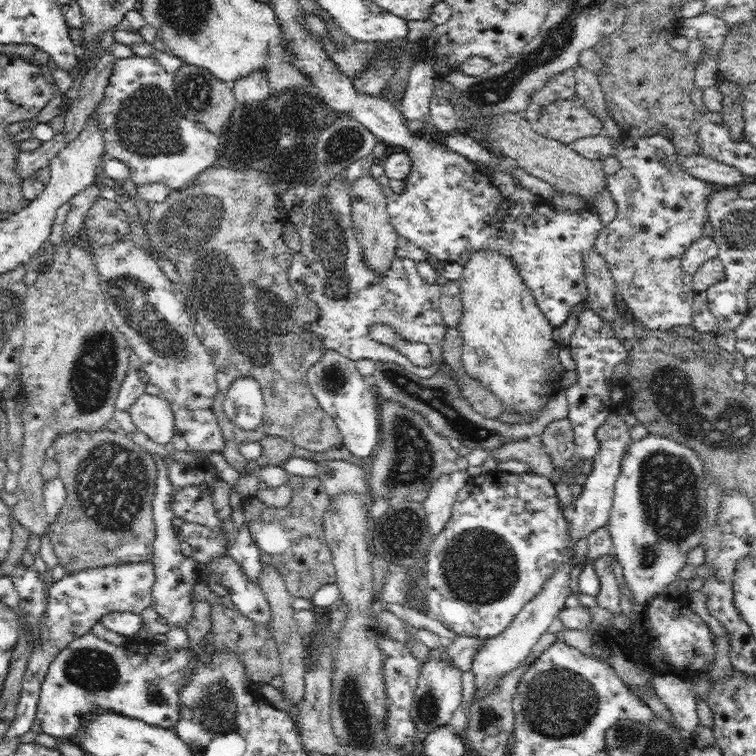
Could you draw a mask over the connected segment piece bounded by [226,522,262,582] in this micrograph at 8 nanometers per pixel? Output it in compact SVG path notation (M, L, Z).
M246 522L238 530L235 541L227 549L226 555L230 555L242 567L244 574L252 582L259 582L260 574L262 574L262 563L260 562L257 544L251 537L249 526Z

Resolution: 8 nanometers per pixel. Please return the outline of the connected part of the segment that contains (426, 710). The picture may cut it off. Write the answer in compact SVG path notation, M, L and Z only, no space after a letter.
M432 651L429 660L422 664L419 674L418 687L414 692L411 706L411 720L415 722L417 736L424 737L434 732L438 726L449 724L454 711L463 699L462 671L442 659L441 651Z

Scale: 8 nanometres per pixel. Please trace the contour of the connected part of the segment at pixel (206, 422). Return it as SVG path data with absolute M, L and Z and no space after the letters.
M172 406L174 436L169 447L186 452L221 452L225 440L211 409L192 411Z

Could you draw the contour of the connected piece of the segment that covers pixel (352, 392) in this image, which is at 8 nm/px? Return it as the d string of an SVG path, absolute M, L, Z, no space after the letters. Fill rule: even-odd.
M326 349L322 358L309 368L306 378L323 412L338 425L345 448L364 461L371 458L374 447L380 444L381 422L376 408L381 400L375 389L369 386L364 381L364 376L358 372L356 361L335 350Z

